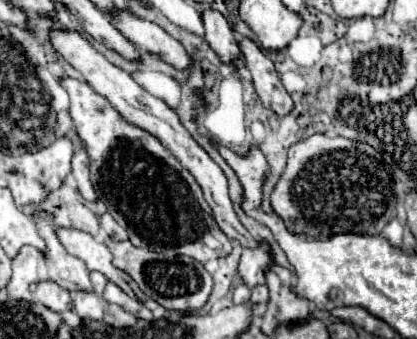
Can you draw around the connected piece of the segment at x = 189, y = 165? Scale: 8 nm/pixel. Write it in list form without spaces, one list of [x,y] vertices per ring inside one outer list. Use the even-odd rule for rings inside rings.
[[[51,30],[49,32],[51,44],[53,48],[93,86],[95,92],[103,94],[113,106],[115,110],[127,118],[127,122],[137,124],[139,128],[147,130],[149,134],[155,134],[165,148],[169,148],[175,158],[195,176],[195,180],[199,182],[199,186],[203,188],[205,200],[209,202],[209,206],[213,208],[213,218],[217,222],[217,226],[223,230],[223,234],[231,240],[239,240],[241,246],[245,248],[255,248],[259,246],[259,242],[247,232],[247,228],[239,222],[237,214],[233,212],[231,200],[227,196],[227,178],[223,174],[223,170],[209,158],[209,154],[191,138],[191,134],[183,128],[183,124],[179,122],[177,114],[159,98],[155,98],[153,94],[149,94],[145,88],[141,88],[127,72],[123,72],[121,68],[117,68],[115,64],[111,64],[99,50],[95,50],[95,46],[85,40],[77,30]]]

